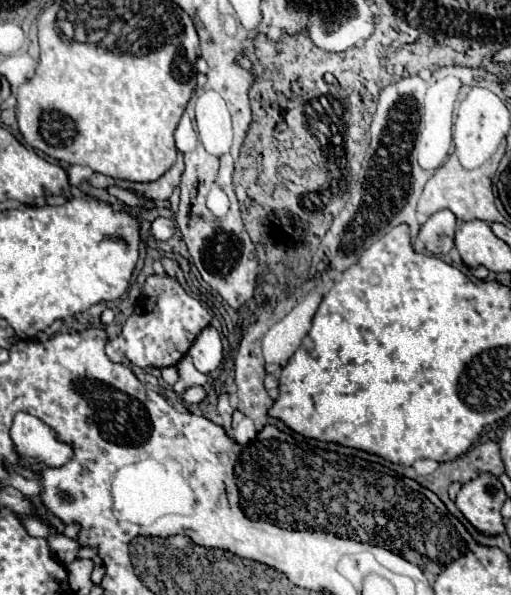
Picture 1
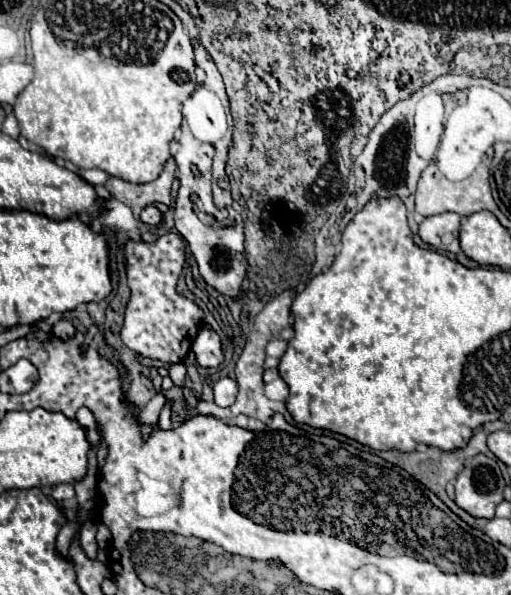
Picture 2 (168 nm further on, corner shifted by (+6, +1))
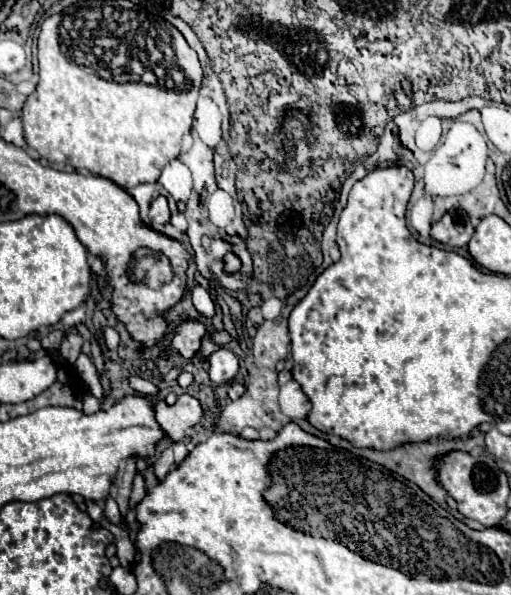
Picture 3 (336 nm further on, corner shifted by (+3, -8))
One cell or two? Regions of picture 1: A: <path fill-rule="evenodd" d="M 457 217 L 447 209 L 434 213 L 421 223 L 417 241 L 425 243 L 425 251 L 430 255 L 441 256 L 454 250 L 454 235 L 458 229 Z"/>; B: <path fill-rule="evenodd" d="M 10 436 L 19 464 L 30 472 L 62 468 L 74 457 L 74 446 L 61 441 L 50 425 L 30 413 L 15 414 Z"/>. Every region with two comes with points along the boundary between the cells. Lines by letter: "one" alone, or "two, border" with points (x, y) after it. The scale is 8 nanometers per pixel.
A: one
B: one

